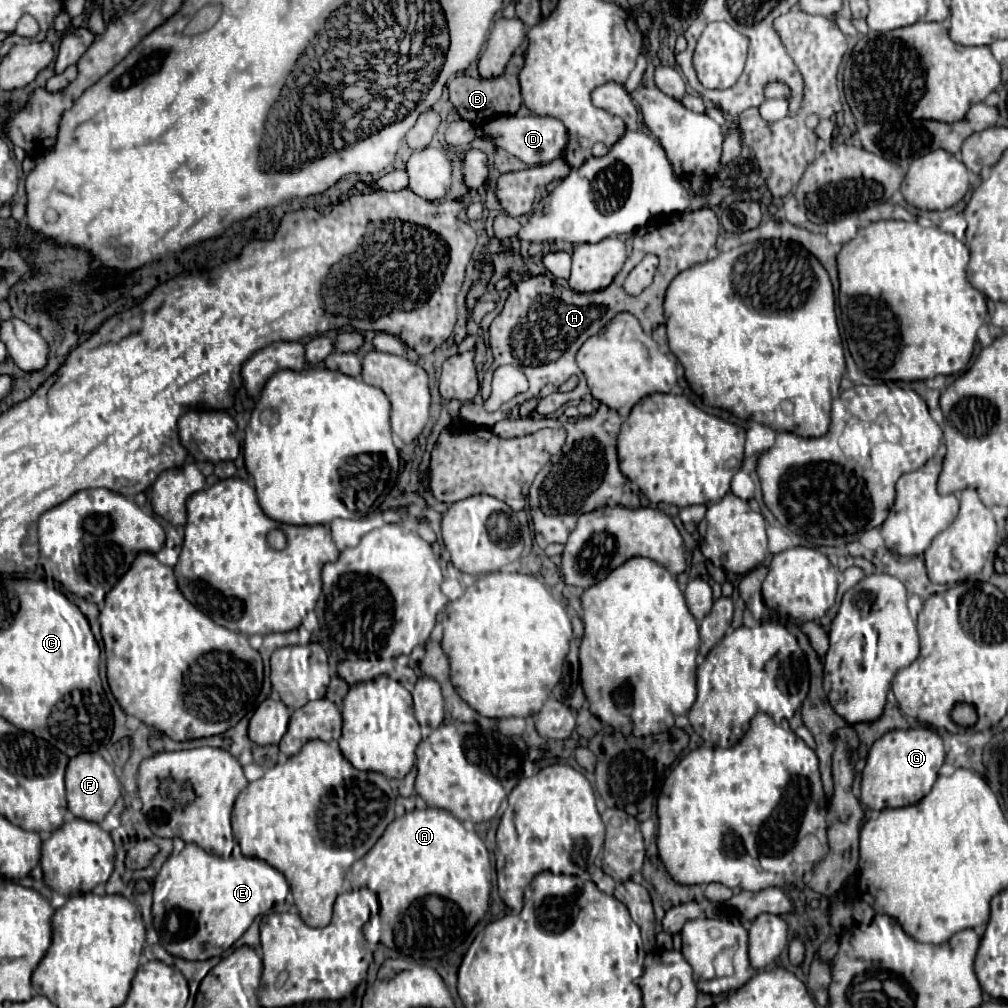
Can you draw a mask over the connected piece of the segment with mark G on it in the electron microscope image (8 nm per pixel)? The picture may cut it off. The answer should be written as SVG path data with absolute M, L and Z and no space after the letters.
M897 729L885 733L869 751L867 765L861 773L861 803L869 809L891 809L913 805L923 799L943 765L945 747L941 737L931 729Z

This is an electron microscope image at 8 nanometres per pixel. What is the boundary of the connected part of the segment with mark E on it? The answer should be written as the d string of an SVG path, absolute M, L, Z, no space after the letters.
M235 840L229 857L205 853L195 843L185 845L179 855L171 855L163 863L152 883L151 892L153 925L161 947L173 957L195 961L211 955L223 955L223 951L227 951L243 935L243 929L249 927L257 915L265 915L271 909L285 912L289 885L283 873L275 867L261 859L245 857Z

